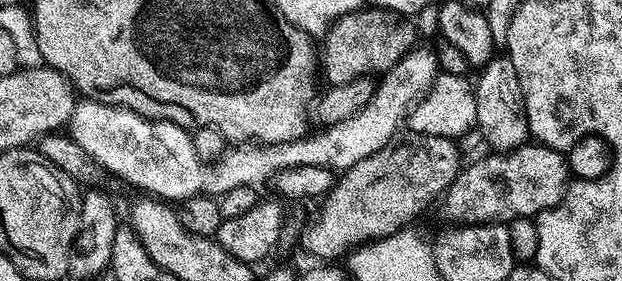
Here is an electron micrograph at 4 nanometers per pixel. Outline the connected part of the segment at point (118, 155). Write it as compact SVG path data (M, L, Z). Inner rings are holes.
M416 47L413 51L405 50L402 61L398 61L398 65L385 71L379 82L375 84L370 102L350 118L336 122L330 127L305 134L304 137L290 142L232 145L225 148L221 156L206 162L194 148L192 136L187 128L176 126L172 122L147 119L130 109L112 107L108 103L77 102L70 120L70 134L78 145L82 145L82 149L86 149L88 158L93 164L101 163L110 174L117 175L122 182L129 183L132 187L137 187L140 193L149 193L155 198L172 203L179 203L190 196L201 194L219 197L227 190L238 188L239 185L261 188L262 184L266 182L269 184L283 170L298 166L324 166L324 168L335 171L347 171L358 161L362 161L371 153L376 153L378 149L382 149L383 145L391 141L411 111L428 95L436 81L436 76L441 74L441 71L440 57L435 50L432 52L428 47Z

